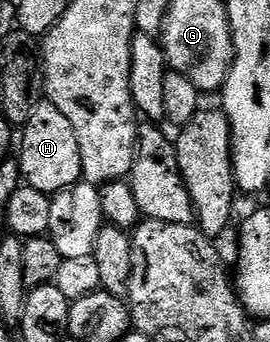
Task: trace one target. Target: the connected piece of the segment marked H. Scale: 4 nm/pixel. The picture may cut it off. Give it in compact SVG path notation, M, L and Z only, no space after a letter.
M40 102L33 110L27 124L22 125L23 149L17 153L19 169L23 172L26 187L54 194L72 188L83 180L81 150L77 146L77 134L69 126L69 118L49 102Z

